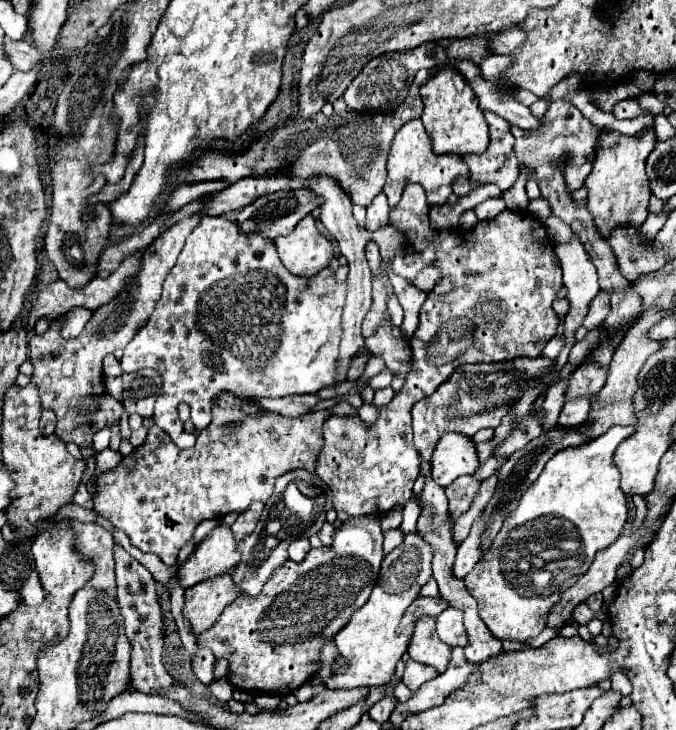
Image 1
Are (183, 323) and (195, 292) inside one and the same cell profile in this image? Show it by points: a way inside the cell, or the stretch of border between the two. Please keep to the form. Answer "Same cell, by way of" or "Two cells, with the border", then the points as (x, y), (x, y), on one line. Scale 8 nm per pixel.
Same cell, by way of (193, 309)

